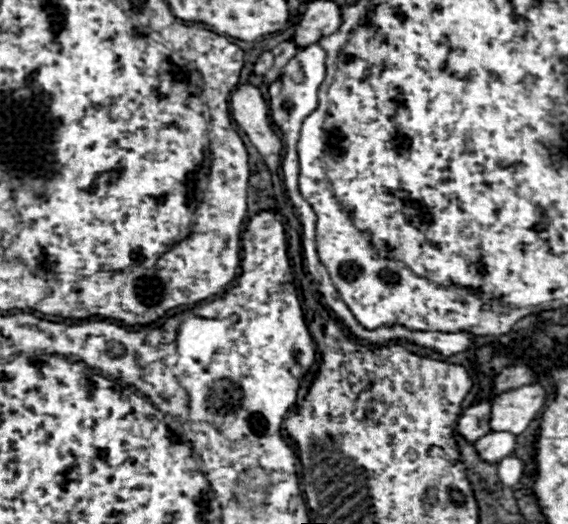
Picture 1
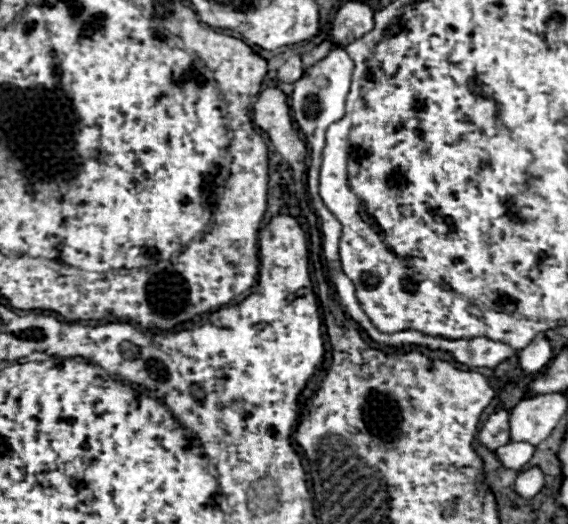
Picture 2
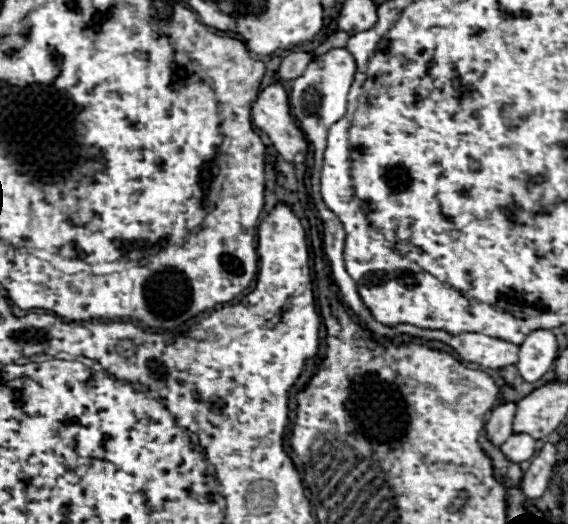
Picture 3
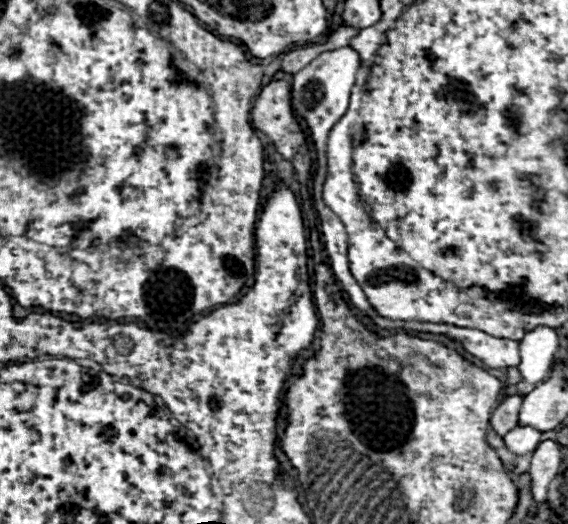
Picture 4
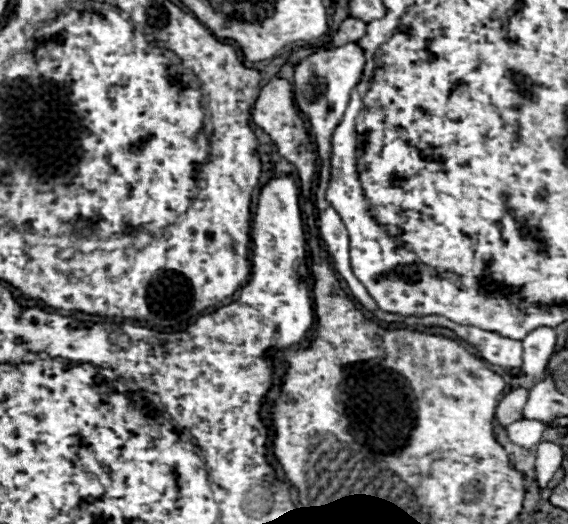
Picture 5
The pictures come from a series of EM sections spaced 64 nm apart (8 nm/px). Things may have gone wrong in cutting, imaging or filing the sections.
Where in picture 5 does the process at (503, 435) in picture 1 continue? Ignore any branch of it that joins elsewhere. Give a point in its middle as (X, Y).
(525, 432)

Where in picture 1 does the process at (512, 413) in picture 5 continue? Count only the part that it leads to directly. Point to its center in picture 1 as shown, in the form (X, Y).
(476, 423)

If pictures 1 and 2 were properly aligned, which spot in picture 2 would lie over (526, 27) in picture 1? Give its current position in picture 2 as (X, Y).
(552, 42)

